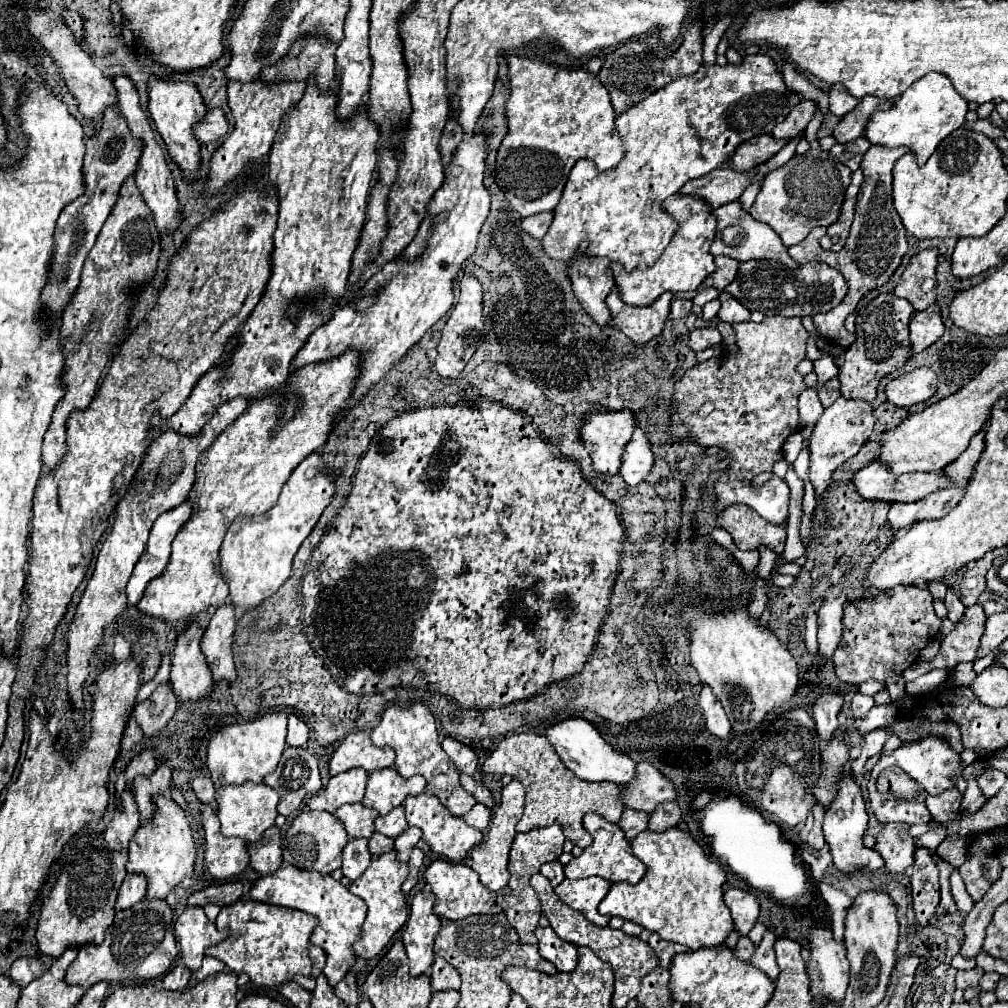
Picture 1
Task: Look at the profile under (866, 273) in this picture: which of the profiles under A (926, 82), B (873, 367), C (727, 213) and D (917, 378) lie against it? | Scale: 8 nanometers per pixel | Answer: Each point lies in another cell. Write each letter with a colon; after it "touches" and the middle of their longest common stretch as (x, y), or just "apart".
A: touches (890, 147)
B: touches (853, 342)
C: touches (791, 257)
D: apart

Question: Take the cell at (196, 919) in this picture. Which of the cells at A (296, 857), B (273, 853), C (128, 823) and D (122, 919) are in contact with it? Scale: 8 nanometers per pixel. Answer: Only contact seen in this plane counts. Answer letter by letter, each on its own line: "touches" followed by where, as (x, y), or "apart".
A: apart
B: apart
C: apart
D: touches (176, 941)

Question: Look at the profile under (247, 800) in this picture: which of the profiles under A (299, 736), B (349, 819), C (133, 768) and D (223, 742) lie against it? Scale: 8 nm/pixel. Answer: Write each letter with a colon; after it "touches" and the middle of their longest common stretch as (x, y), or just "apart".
A: apart
B: apart
C: apart
D: touches (240, 783)

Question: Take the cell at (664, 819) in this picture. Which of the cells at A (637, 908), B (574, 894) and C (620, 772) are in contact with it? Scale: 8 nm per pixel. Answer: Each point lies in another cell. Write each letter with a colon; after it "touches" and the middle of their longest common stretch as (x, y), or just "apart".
A: touches (662, 831)
B: apart
C: apart

